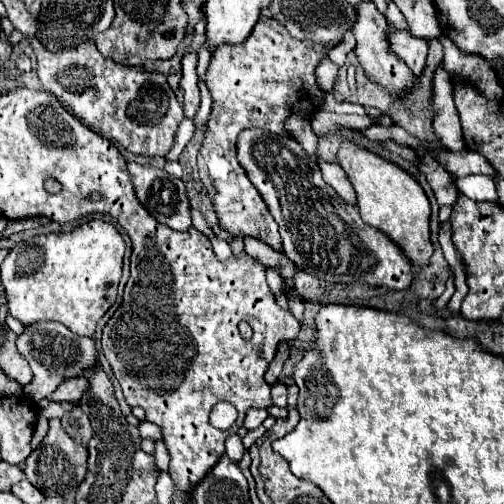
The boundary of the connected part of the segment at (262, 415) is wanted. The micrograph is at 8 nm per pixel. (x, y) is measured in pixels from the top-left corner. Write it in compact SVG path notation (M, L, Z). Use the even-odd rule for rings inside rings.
M250 408L244 419L244 426L247 430L252 430L260 426L268 417L268 412L264 409Z

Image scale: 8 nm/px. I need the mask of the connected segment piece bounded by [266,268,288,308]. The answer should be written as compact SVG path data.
M268 268L266 271L266 278L271 291L276 295L276 301L282 304L282 308L288 308L288 302L286 302L286 296L284 296L279 275L273 268Z

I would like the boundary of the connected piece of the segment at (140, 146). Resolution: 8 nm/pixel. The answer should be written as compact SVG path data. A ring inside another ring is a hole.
M36 36L28 38L28 42L36 54L38 78L44 90L50 90L82 124L116 140L132 154L164 156L170 150L184 114L162 72L118 64L102 56L92 40L56 52L48 50Z

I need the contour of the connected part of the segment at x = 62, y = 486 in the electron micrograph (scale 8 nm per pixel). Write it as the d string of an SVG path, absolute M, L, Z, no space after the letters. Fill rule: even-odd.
M52 418L50 420L50 432L48 436L42 440L40 448L32 450L32 454L26 460L26 468L24 474L26 478L44 494L44 496L52 496L52 494L70 494L86 476L88 470L88 448L74 442L62 428L60 418Z

